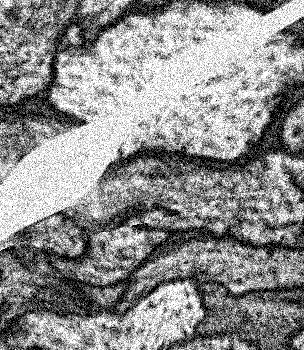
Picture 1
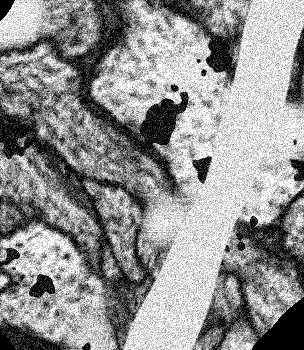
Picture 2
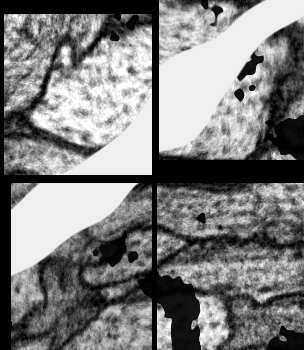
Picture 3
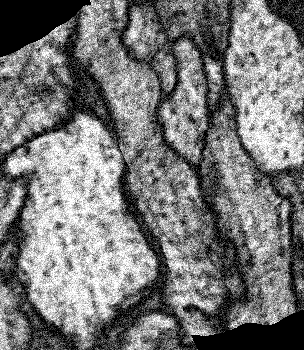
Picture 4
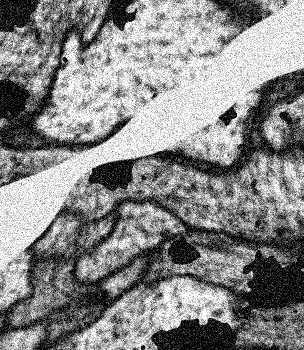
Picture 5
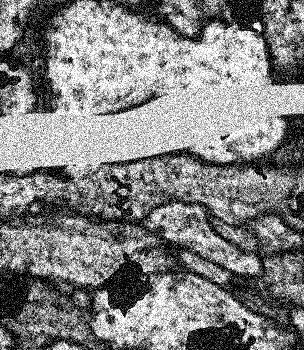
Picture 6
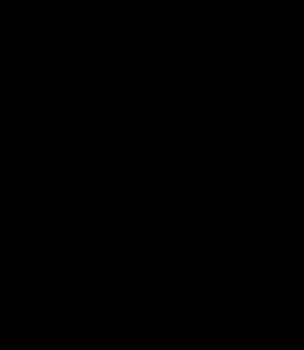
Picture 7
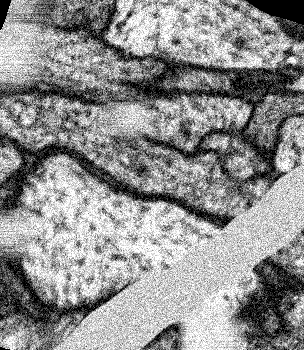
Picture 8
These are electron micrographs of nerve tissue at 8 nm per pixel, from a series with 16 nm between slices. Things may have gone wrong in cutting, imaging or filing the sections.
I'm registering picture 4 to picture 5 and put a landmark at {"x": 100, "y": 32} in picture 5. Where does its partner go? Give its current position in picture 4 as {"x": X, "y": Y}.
{"x": 25, "y": 207}

